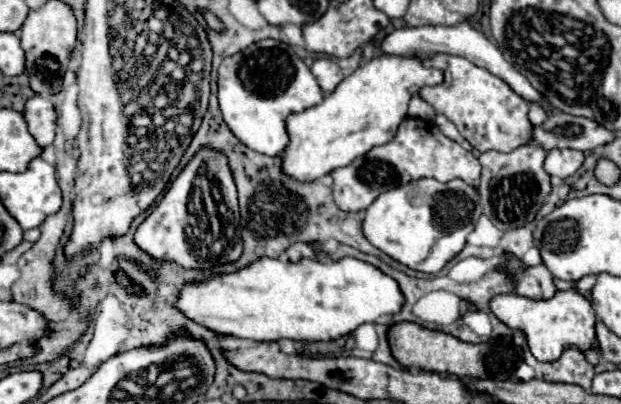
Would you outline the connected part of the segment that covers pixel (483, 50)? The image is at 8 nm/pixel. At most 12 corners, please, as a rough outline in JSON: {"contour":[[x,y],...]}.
{"contour":[[468,21],[402,27],[388,55],[450,53],[500,77],[528,103],[550,103]]}

